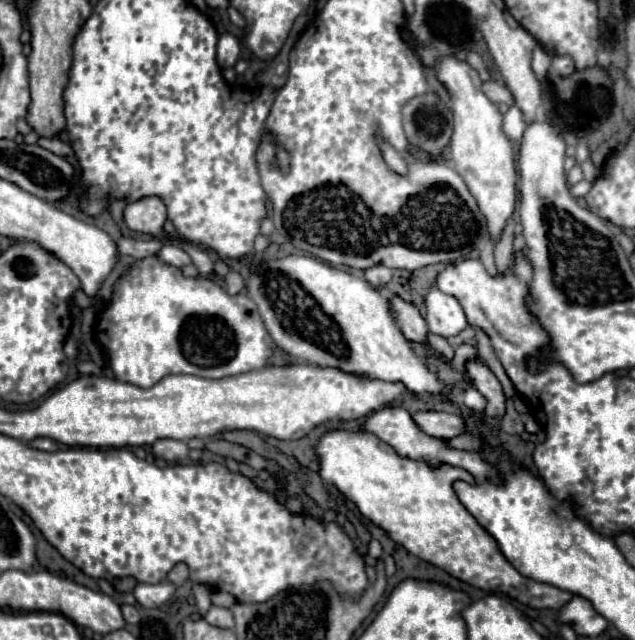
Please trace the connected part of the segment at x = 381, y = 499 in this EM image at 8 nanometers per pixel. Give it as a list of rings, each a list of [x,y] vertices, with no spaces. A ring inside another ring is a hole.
[[[334,429],[322,433],[316,441],[314,457],[320,465],[320,479],[332,485],[340,497],[352,501],[366,519],[382,527],[392,541],[406,547],[412,555],[468,585],[490,593],[504,593],[532,609],[560,609],[572,599],[568,591],[520,575],[506,561],[496,541],[478,525],[452,489],[456,479],[474,483],[474,477],[464,469],[446,463],[434,467],[422,459],[406,459],[366,429]]]

